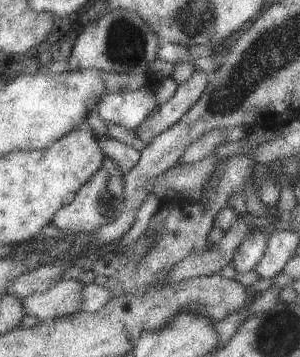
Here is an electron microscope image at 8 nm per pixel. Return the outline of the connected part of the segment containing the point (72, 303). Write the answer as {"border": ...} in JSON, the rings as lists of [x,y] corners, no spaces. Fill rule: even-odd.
{"border":[[[78,278],[61,279],[45,292],[26,296],[22,300],[24,313],[42,321],[81,312],[84,285]]]}

